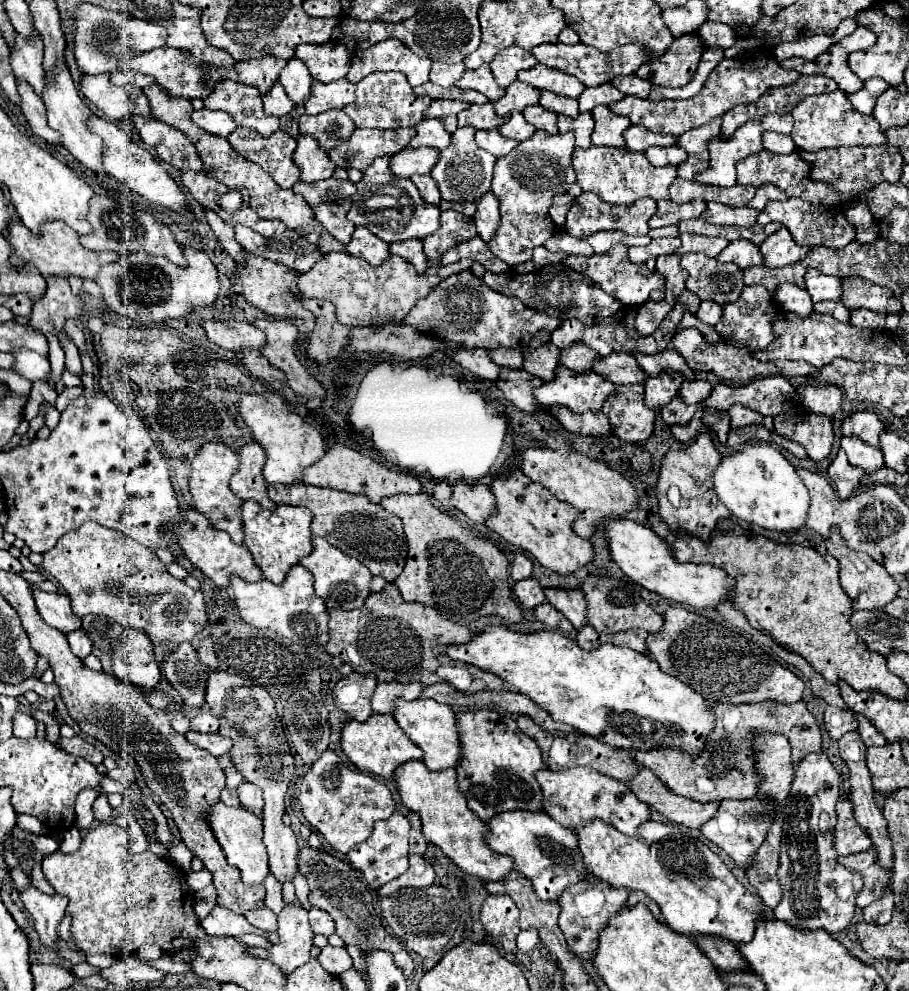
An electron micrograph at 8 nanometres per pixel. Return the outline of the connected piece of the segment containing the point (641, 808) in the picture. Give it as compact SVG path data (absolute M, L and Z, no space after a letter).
M577 766L577 768L559 770L559 772L543 770L539 772L537 780L543 790L543 810L561 826L567 826L571 830L573 828L577 830L591 820L603 820L605 824L617 828L619 832L633 836L643 822L651 820L649 804L637 800L625 782L599 774L593 768Z

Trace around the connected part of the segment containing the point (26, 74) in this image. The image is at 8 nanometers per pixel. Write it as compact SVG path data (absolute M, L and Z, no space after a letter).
M21 36L15 40L15 48L11 50L11 66L15 72L15 78L25 80L35 94L43 94L45 90L45 76L43 76L43 42L39 36L35 40L27 42Z

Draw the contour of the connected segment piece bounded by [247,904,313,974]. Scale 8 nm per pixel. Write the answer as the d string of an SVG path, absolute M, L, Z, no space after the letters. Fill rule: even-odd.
M291 904L291 906L285 906L283 912L279 914L279 940L269 950L249 948L247 952L255 958L263 958L263 960L277 964L283 974L291 974L295 968L307 964L311 960L311 954L309 954L311 946L313 946L313 932L311 932L311 926L309 926L309 920L307 920L307 910Z

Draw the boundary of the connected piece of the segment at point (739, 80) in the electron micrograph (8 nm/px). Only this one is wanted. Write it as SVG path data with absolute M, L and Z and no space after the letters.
M767 52L739 54L735 58L721 60L715 72L711 72L711 78L707 78L707 84L703 84L703 92L699 92L693 98L653 102L653 100L639 98L639 96L625 96L623 100L611 104L609 108L619 116L627 116L631 124L641 124L651 132L679 136L691 128L707 124L715 116L723 116L737 104L751 104L759 100L759 96L767 88L787 86L787 84L793 84L797 78L799 78L799 72L787 72L785 68L781 68L773 54L767 54Z

